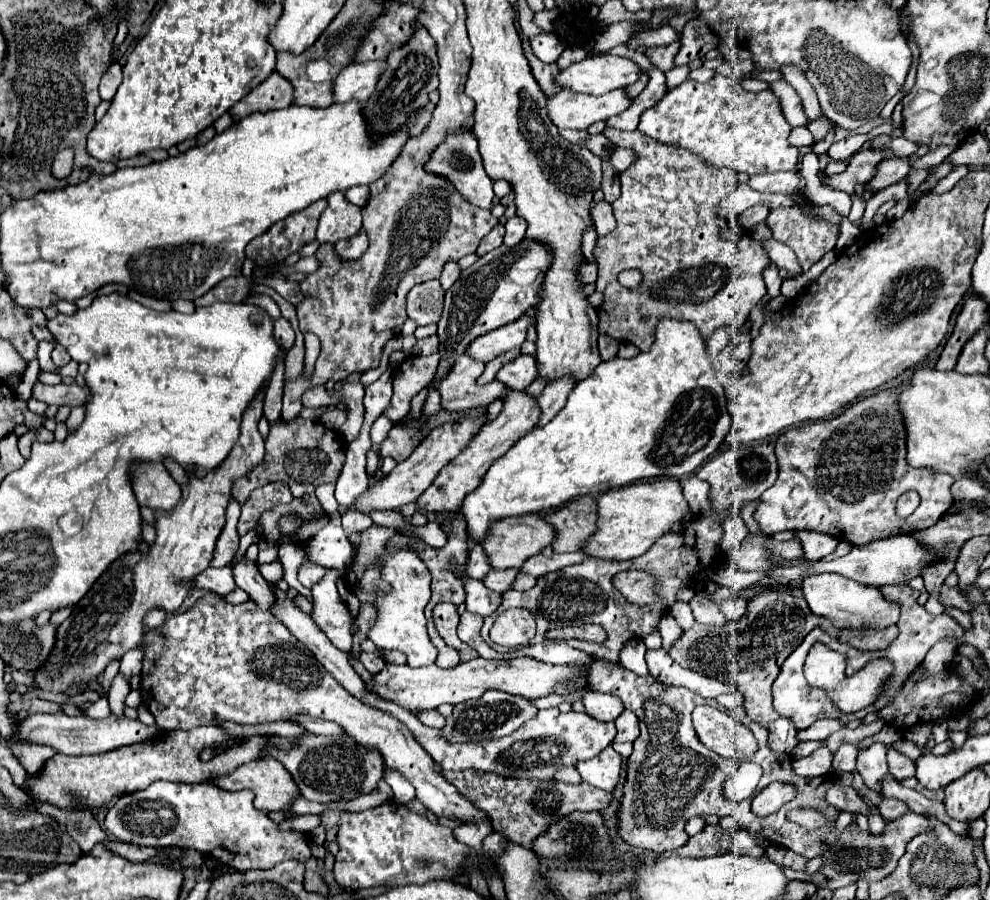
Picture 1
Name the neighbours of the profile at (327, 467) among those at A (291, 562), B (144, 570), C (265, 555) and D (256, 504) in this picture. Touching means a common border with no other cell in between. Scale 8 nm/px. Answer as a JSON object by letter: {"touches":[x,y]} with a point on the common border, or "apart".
{"A":{"touches":[291,542]},"B":{"touches":[251,469]},"C":{"touches":[271,539]},"D":{"touches":[270,482]}}

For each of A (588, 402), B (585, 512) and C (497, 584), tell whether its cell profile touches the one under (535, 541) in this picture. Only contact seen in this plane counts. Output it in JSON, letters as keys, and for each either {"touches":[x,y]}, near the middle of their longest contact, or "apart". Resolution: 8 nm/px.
{"A":{"touches":[506,519]},"B":{"touches":[551,526]},"C":{"touches":[504,569]}}

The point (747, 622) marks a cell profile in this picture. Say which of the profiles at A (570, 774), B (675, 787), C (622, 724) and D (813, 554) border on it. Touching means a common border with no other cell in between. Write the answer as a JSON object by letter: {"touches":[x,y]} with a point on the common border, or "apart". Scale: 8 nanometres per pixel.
{"A":"apart","B":{"touches":[778,752]},"C":"apart","D":"apart"}

